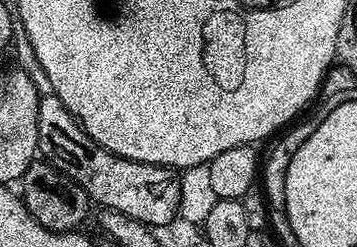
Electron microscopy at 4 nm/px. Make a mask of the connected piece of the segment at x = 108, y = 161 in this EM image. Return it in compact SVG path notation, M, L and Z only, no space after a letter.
M55 93L40 97L37 107L37 139L39 140L38 156L49 162L53 167L60 169L73 183L77 183L89 196L96 206L104 210L116 209L121 215L129 215L141 223L152 227L167 225L171 220L179 217L179 200L181 187L179 173L174 169L166 169L164 165L150 165L137 163L133 159L125 159L121 155L113 155L113 151L105 151L88 133L77 123L77 119L61 103Z

